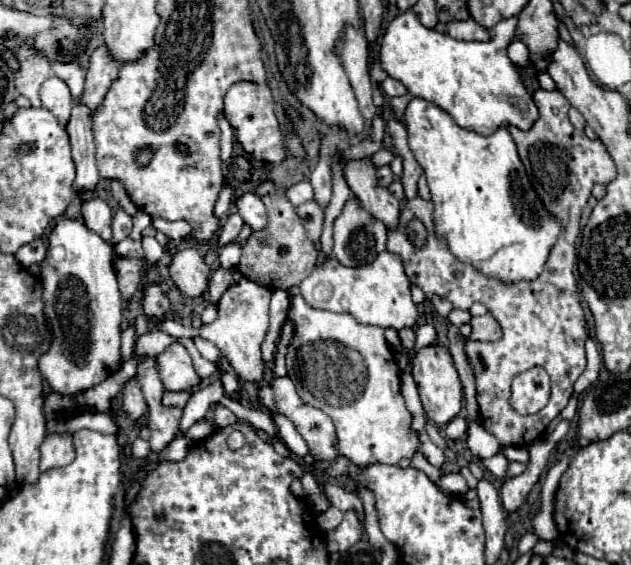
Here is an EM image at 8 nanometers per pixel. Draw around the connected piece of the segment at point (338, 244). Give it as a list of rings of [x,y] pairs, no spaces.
[[[357,196],[349,198],[341,210],[341,214],[335,218],[333,222],[333,256],[345,264],[345,266],[363,266],[369,264],[377,258],[379,252],[385,250],[385,242],[387,242],[387,226],[373,218],[359,202]]]

